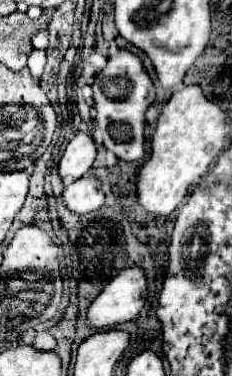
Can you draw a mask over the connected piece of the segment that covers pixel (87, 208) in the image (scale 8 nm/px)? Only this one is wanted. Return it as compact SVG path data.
M83 176L83 178L75 180L73 184L69 184L63 190L63 200L65 200L65 206L73 214L79 214L79 216L99 210L105 202L105 194L101 190L101 180L95 176Z

